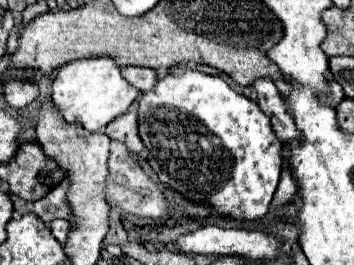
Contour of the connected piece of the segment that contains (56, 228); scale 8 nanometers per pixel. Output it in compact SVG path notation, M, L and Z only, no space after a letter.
M52 220L50 222L50 232L52 232L52 236L60 244L64 244L66 242L66 236L68 236L68 220Z

